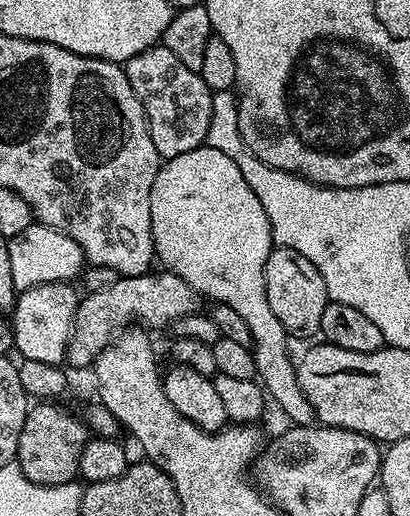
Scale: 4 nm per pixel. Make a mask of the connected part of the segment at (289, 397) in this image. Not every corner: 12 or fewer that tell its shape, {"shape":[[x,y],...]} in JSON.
{"shape":[[224,152],[159,165],[157,261],[248,324],[257,381],[316,415],[268,305],[264,204]]}

